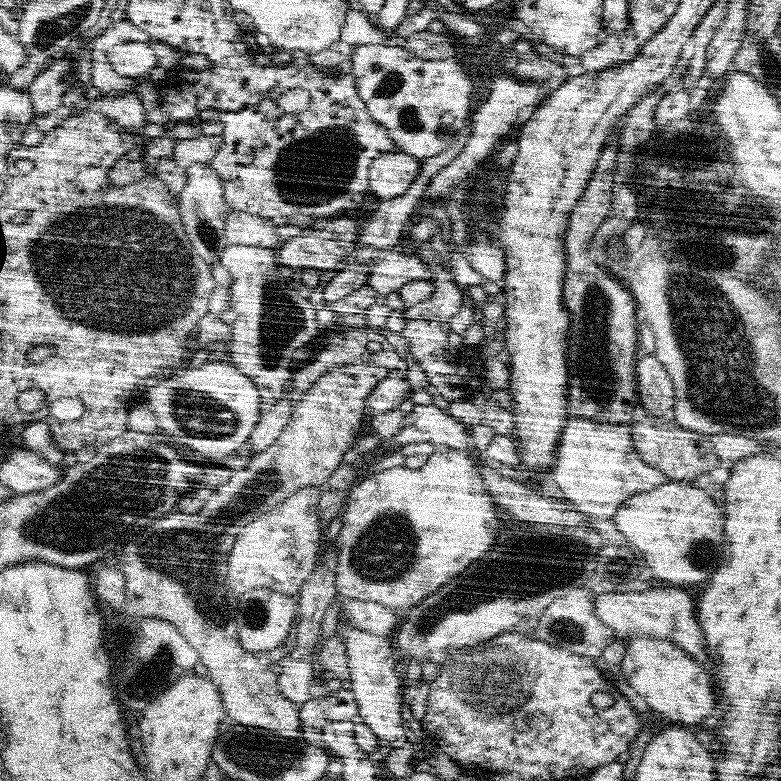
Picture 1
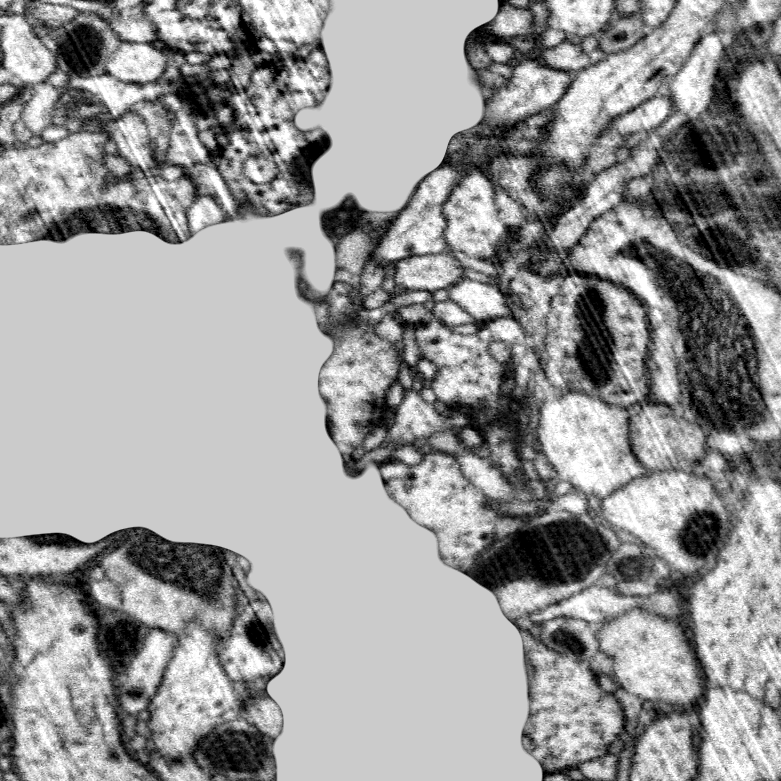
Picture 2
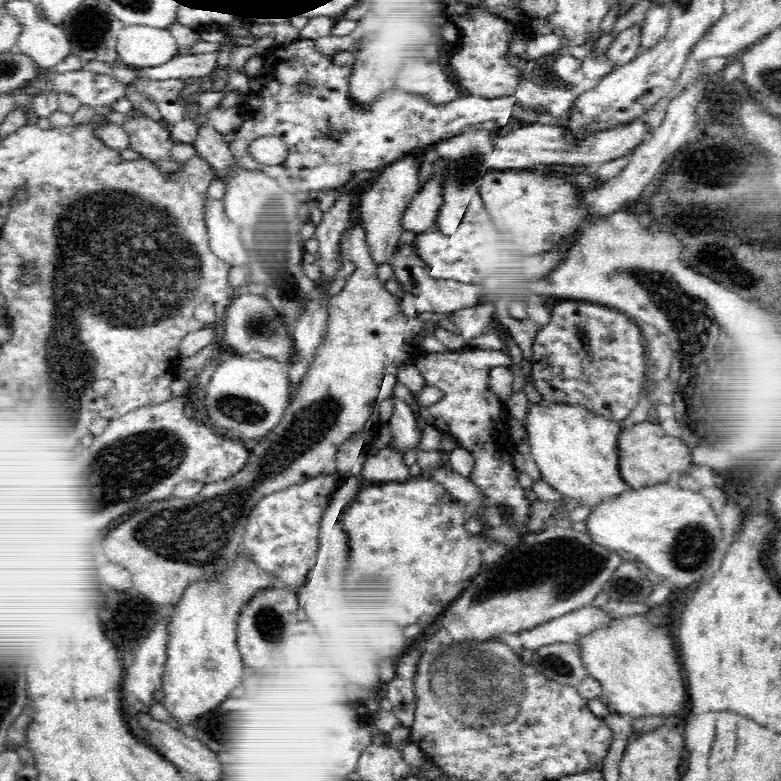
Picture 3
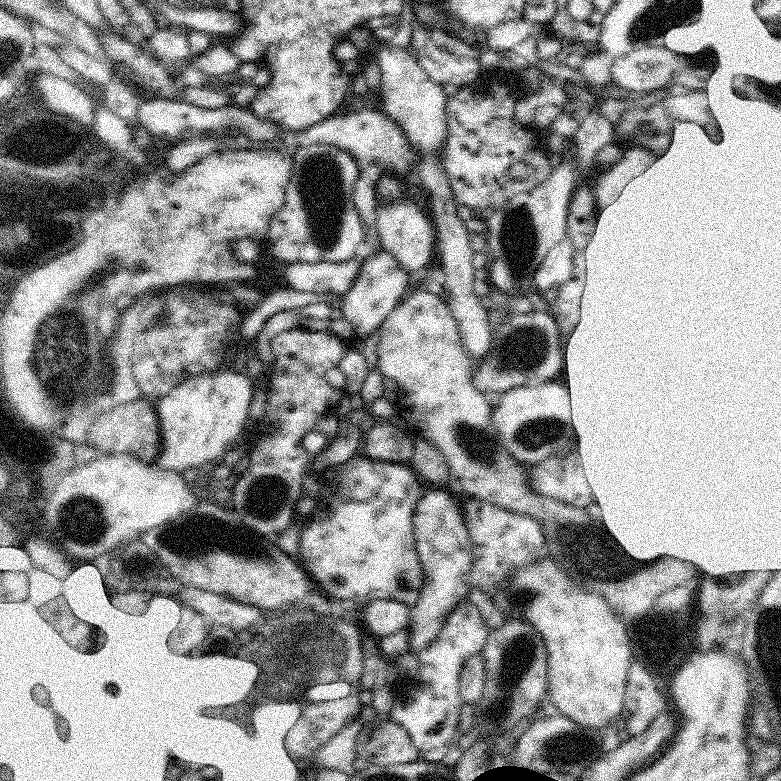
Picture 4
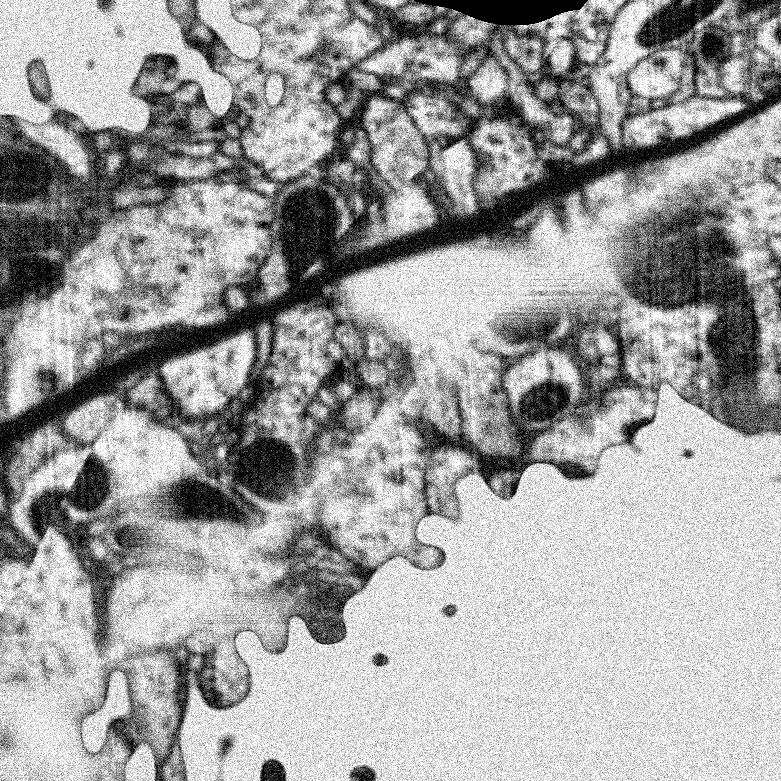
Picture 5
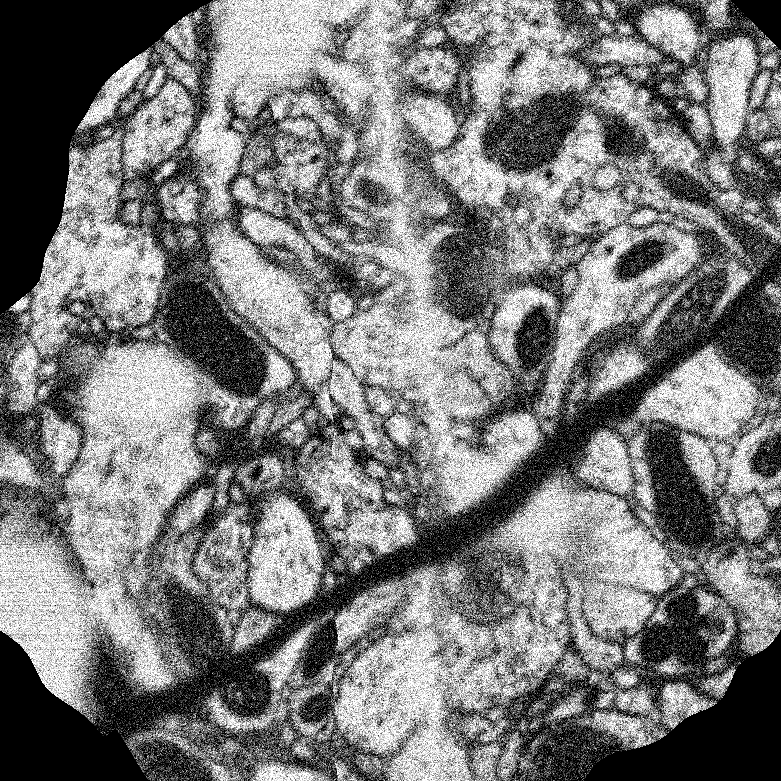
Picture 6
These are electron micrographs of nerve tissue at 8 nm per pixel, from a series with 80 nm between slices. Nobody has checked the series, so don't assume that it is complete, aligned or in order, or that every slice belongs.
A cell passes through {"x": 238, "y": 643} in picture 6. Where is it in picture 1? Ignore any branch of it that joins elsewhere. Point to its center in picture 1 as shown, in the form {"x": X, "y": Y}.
{"x": 680, "y": 454}

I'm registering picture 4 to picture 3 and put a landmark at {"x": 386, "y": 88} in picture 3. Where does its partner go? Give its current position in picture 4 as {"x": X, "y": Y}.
{"x": 402, "y": 109}

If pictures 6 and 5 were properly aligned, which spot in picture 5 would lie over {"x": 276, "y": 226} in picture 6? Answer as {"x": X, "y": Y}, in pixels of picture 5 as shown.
{"x": 468, "y": 182}

